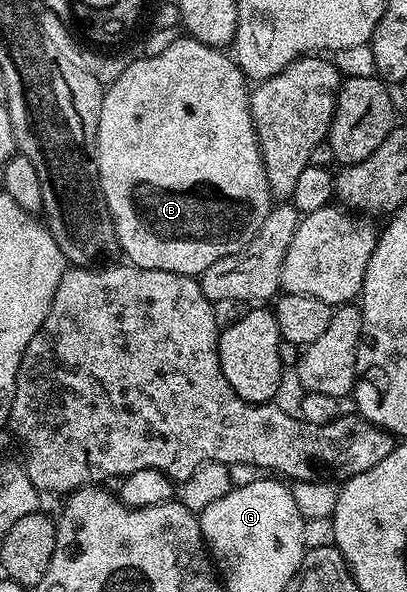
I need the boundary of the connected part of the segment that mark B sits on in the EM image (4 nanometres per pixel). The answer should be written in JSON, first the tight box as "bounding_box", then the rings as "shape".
{"bounding_box":[96,36,272,276],"shape":[[[180,36],[176,40],[172,40],[172,44],[168,44],[168,48],[164,48],[164,52],[159,54],[146,54],[145,57],[138,58],[136,61],[129,63],[124,72],[116,78],[114,82],[105,87],[102,96],[102,107],[100,108],[100,120],[98,121],[98,140],[96,143],[96,157],[98,160],[98,175],[100,176],[100,188],[104,192],[104,200],[108,212],[114,221],[114,236],[116,239],[116,246],[119,251],[123,250],[126,253],[125,261],[132,266],[139,266],[145,270],[163,270],[164,272],[176,272],[177,274],[189,274],[191,276],[199,276],[204,273],[205,269],[210,264],[215,264],[216,260],[220,260],[224,256],[232,256],[233,253],[240,252],[248,245],[249,241],[256,236],[260,230],[261,225],[265,222],[265,217],[268,216],[272,207],[272,195],[270,192],[270,185],[268,184],[268,176],[264,168],[264,160],[262,159],[262,149],[258,143],[258,137],[254,131],[254,121],[250,115],[250,90],[248,89],[248,79],[242,73],[237,62],[225,49],[209,46],[200,40],[191,38],[189,36]]]}

